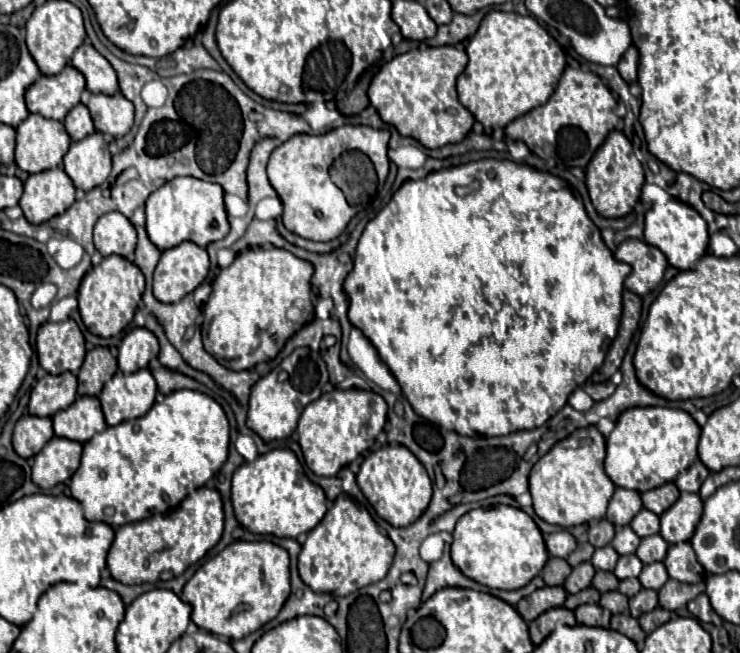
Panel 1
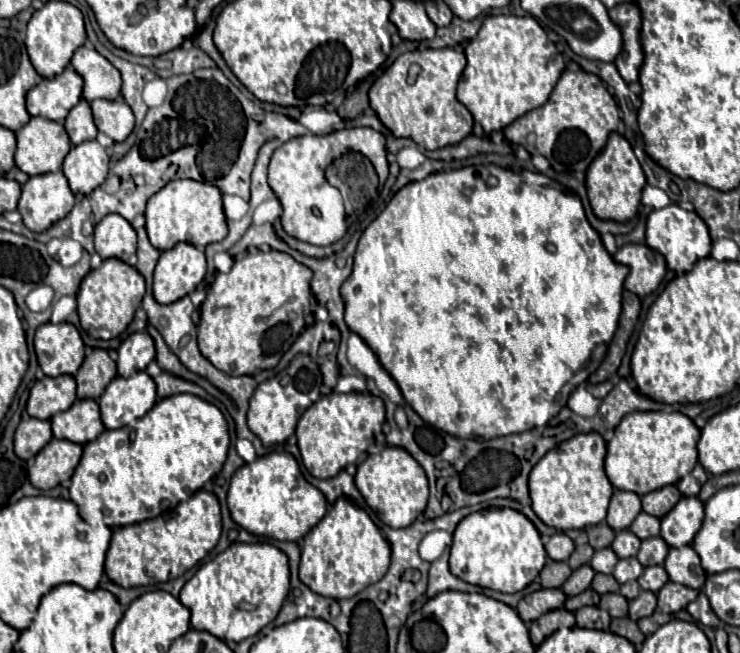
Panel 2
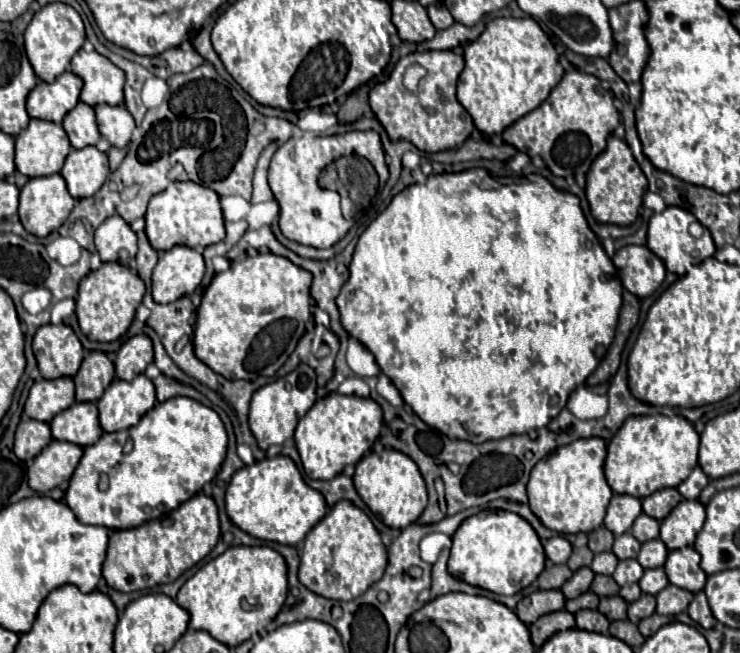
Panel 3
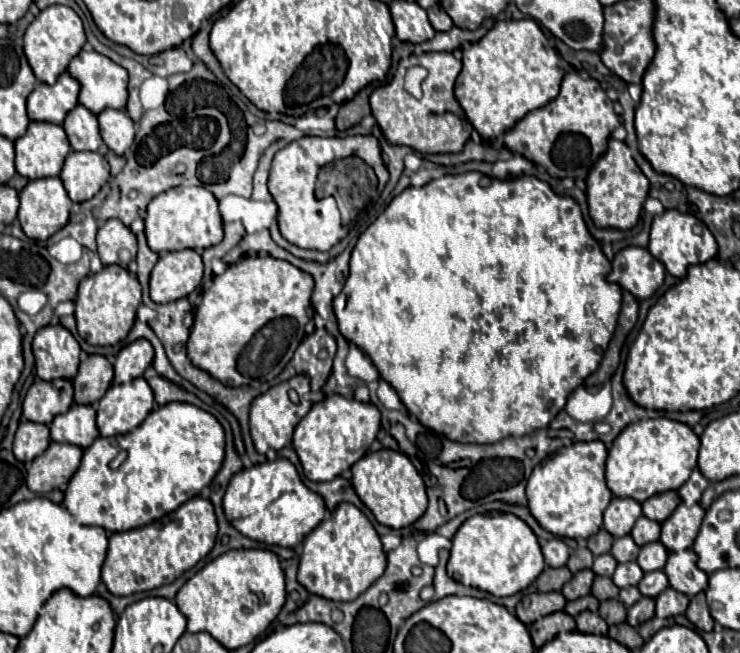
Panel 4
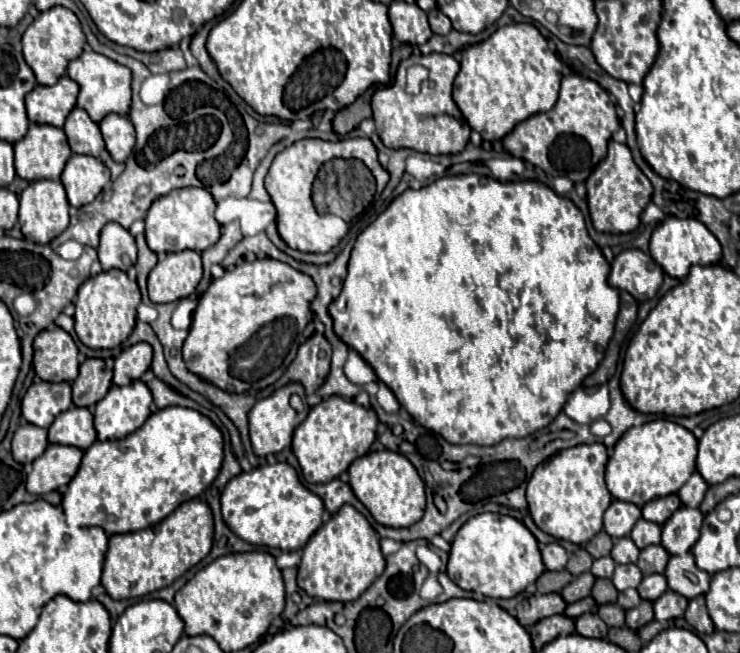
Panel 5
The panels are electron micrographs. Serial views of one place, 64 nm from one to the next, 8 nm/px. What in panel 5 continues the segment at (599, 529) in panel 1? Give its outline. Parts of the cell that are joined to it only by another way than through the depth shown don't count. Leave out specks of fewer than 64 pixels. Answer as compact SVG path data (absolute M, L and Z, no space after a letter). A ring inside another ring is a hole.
M602 530L602 532L598 532L598 534L596 534L584 548L588 550L588 554L590 554L592 558L608 556L610 550L612 550L612 538Z

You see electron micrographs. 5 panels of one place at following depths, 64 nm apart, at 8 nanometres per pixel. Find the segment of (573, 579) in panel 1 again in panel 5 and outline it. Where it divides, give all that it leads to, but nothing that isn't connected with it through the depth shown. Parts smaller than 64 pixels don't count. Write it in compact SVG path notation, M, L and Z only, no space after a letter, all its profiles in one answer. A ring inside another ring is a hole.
M584 572L584 574L576 576L576 578L562 590L562 598L564 598L564 602L572 604L572 602L576 602L576 600L586 598L586 596L590 594L594 582L596 582L596 578L594 578L590 572Z

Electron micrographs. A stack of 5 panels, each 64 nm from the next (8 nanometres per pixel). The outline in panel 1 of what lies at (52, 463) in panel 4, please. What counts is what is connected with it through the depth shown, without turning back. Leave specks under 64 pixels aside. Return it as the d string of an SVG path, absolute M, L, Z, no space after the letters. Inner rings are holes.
M52 438L32 462L32 482L42 490L70 480L82 456L82 444L68 438Z

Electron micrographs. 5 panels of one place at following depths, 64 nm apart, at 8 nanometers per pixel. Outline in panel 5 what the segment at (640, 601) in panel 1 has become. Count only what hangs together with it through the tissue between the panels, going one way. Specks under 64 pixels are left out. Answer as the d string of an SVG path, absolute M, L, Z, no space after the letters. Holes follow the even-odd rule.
M642 600L636 608L626 612L626 626L632 628L634 632L652 620L654 620L654 610L652 610L652 602L648 600Z

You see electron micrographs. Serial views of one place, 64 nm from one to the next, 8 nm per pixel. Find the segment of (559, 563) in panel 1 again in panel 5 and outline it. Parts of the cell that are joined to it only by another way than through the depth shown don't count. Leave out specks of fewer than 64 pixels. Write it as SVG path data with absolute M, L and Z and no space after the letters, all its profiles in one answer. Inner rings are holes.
M562 570L562 572L544 572L538 580L536 580L536 586L538 586L538 592L540 594L550 594L550 592L562 592L562 588L572 580L572 574L568 570Z

